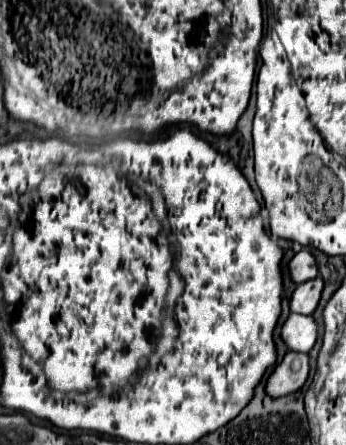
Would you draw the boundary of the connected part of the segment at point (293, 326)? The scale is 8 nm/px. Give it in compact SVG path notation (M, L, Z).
M291 314L281 326L281 340L289 350L309 352L317 340L317 326L313 316Z

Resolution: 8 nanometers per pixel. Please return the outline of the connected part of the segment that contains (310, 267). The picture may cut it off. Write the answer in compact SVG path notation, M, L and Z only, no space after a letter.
M301 250L297 252L291 260L289 260L289 276L295 284L301 284L301 282L307 282L311 278L317 276L317 264L315 264L315 258L307 252L307 250Z

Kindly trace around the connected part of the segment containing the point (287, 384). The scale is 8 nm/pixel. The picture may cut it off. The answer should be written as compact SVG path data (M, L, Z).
M287 352L285 358L275 366L271 372L265 392L271 398L281 398L287 396L295 390L299 390L309 376L309 356L307 354L297 354L297 352Z

